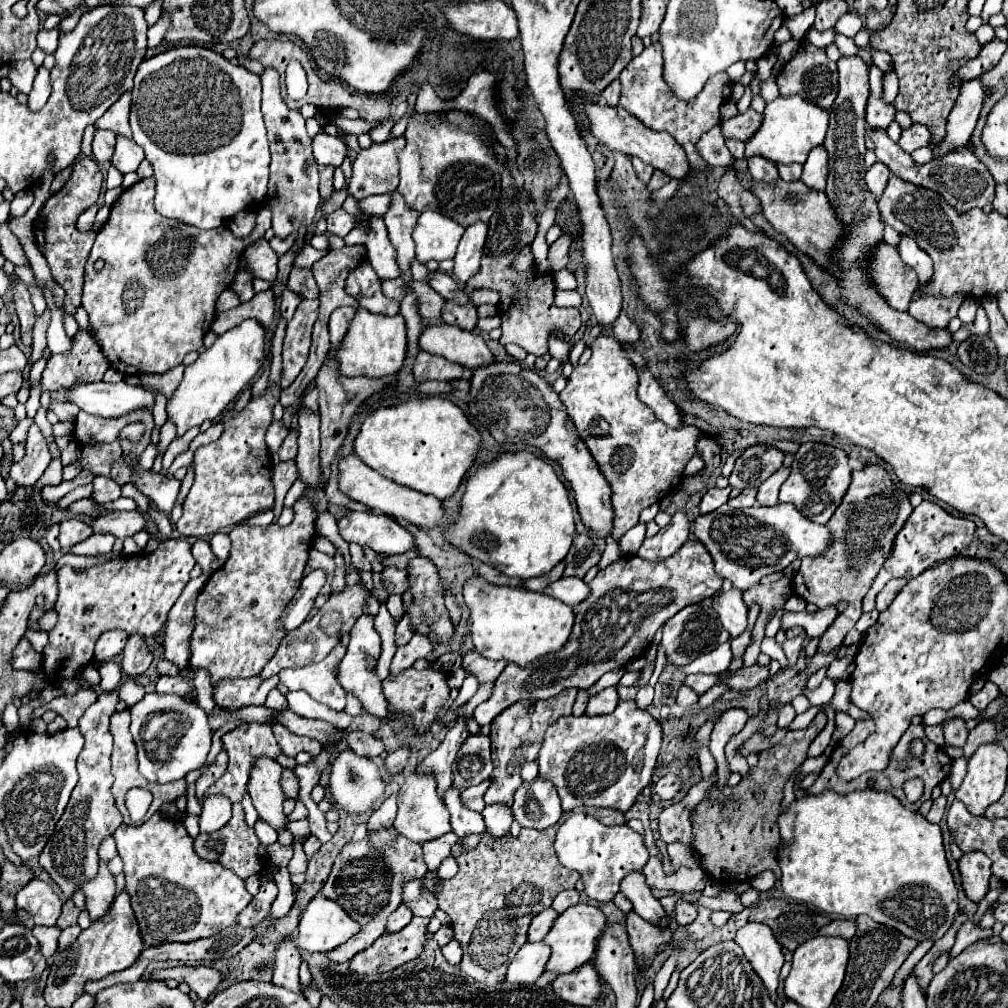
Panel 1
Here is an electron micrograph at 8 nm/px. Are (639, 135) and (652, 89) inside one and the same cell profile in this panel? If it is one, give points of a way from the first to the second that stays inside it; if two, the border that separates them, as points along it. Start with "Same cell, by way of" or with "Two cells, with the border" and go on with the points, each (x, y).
Two cells, with the border (619, 105), (624, 110), (627, 110), (636, 120), (642, 122), (646, 128), (670, 134), (686, 151), (692, 174)

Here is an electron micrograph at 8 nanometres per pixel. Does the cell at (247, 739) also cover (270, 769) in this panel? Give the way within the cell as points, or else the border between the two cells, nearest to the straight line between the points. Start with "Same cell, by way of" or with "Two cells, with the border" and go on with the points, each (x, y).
Two cells, with the border (247, 793), (247, 785), (253, 763), (256, 762), (258, 758), (261, 757), (277, 759)

